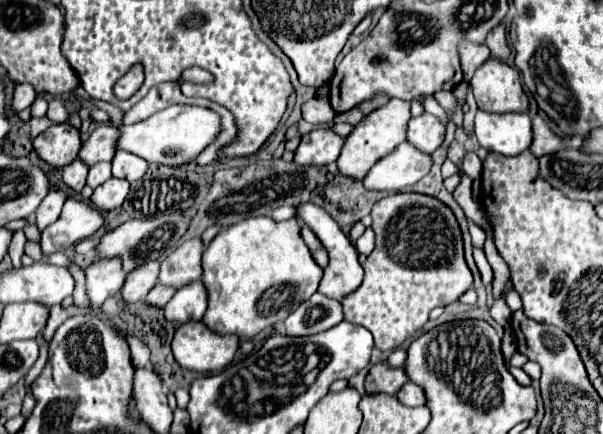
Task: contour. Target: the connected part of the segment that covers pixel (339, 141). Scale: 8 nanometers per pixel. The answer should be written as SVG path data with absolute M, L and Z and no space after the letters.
M317 128L311 130L301 138L301 144L295 152L297 164L331 164L339 158L345 138L335 134L331 128Z

